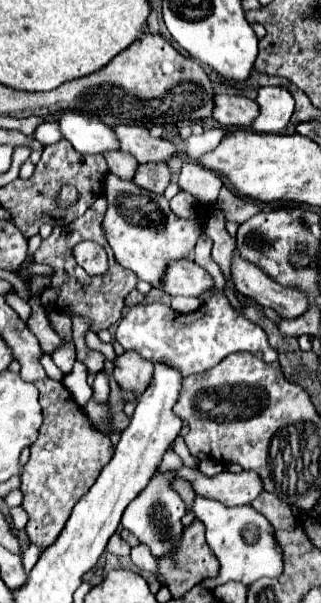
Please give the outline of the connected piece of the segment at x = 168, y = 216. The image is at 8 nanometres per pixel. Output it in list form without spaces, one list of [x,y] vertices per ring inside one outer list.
[[[114,174],[106,176],[106,198],[108,212],[104,216],[104,232],[114,250],[116,260],[132,270],[140,280],[152,284],[152,288],[162,288],[162,278],[170,262],[186,258],[198,240],[200,226],[190,220],[174,216],[168,208],[168,200],[160,194],[146,192],[138,188],[134,182],[122,180]]]

